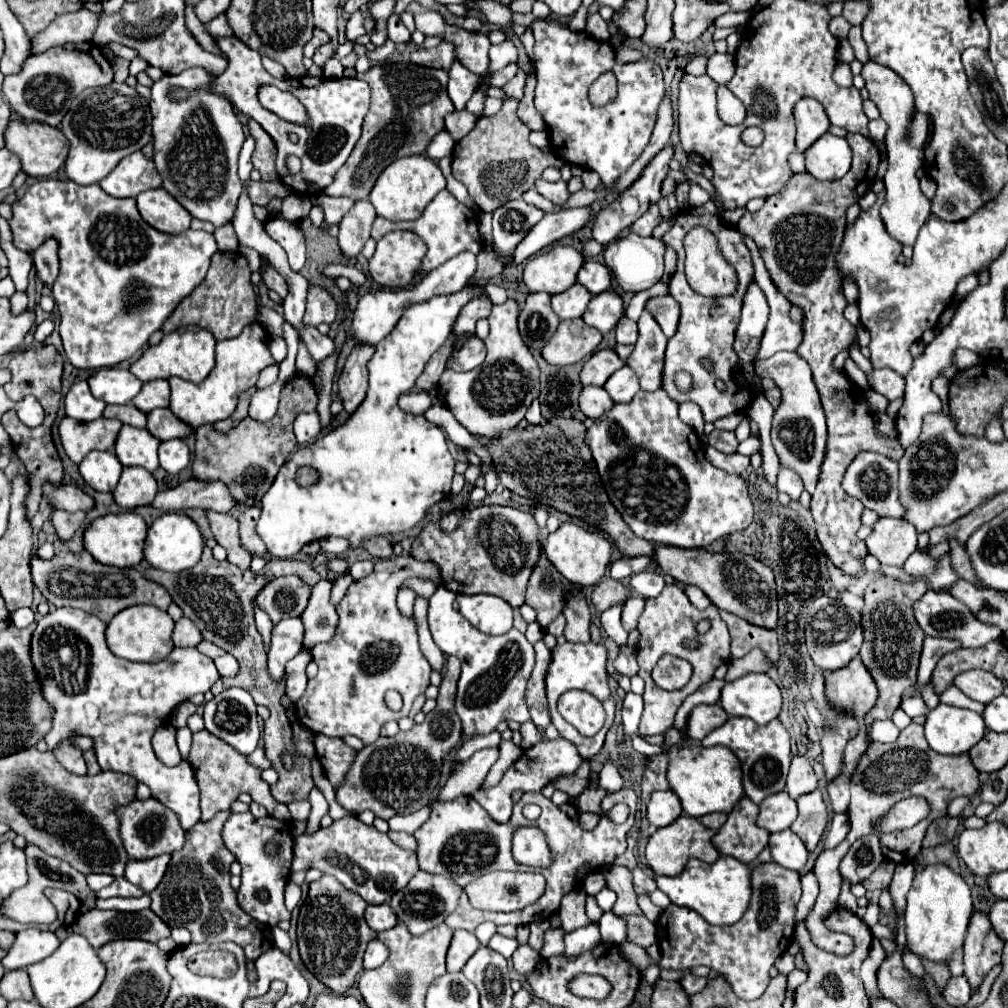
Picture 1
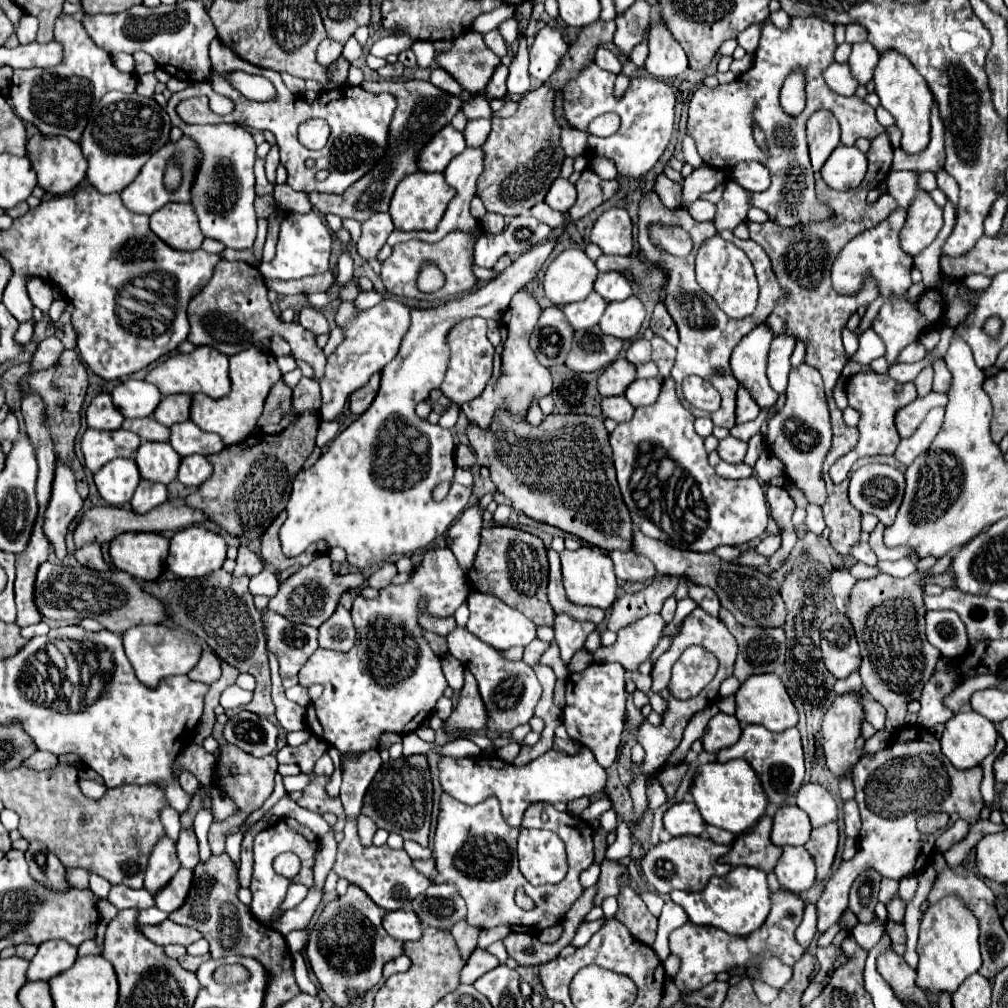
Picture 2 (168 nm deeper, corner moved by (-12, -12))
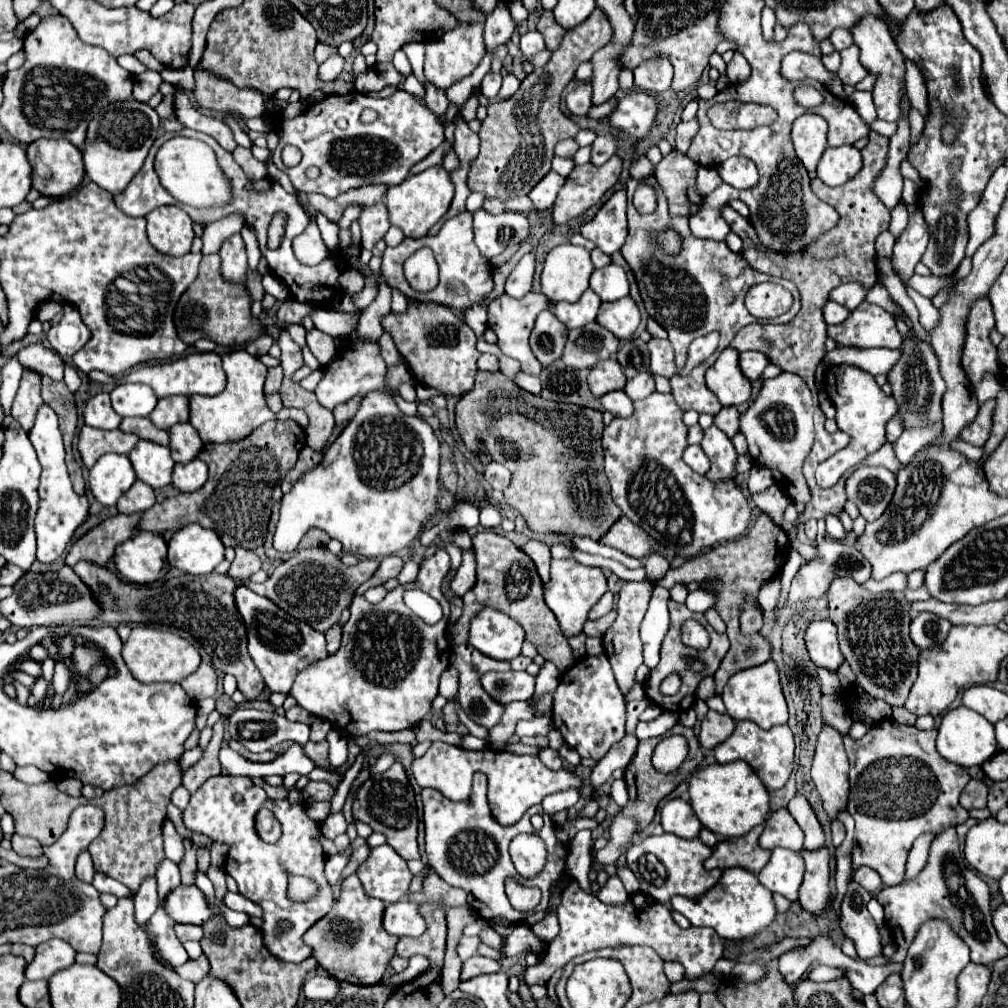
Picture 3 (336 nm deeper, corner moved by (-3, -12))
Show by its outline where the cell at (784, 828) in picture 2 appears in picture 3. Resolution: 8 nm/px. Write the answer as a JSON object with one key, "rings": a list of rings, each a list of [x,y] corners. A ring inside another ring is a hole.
{"rings":[[[781,808],[777,812],[771,812],[769,818],[765,820],[765,830],[759,838],[759,844],[765,850],[773,850],[777,846],[801,850],[803,832],[801,832],[797,820],[793,820],[793,816],[789,816],[789,812],[785,808]]]}

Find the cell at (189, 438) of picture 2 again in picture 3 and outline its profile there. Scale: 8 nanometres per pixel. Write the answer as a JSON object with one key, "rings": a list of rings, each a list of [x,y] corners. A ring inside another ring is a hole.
{"rings":[[[187,422],[187,424],[175,424],[169,428],[169,448],[175,462],[189,462],[197,458],[197,454],[203,448],[203,442],[199,438],[199,432]]]}

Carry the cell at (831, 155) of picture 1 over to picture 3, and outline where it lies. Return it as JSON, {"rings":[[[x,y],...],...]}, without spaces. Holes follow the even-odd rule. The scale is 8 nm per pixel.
{"rings":[[[853,146],[827,148],[819,160],[817,176],[827,186],[841,186],[861,170],[861,152]]]}

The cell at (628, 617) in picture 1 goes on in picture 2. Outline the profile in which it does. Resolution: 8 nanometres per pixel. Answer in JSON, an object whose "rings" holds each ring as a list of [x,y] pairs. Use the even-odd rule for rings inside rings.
{"rings":[[[660,614],[644,616],[642,620],[628,624],[626,628],[618,630],[618,640],[612,646],[601,646],[594,652],[595,662],[618,662],[624,666],[624,670],[636,672],[638,666],[650,656],[650,652],[656,648],[662,630],[664,620]]]}

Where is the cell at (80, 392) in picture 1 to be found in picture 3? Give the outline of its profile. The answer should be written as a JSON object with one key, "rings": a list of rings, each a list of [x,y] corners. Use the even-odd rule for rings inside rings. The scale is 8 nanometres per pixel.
{"rings":[[[97,394],[87,400],[83,418],[87,426],[101,428],[101,430],[115,430],[121,422],[121,416],[111,408],[109,394]]]}

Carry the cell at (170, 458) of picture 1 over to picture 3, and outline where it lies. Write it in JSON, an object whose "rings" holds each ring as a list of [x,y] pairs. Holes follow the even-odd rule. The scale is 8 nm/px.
{"rings":[[[199,458],[185,462],[185,464],[175,464],[173,468],[173,484],[181,492],[195,492],[207,482],[207,464],[201,462]]]}

